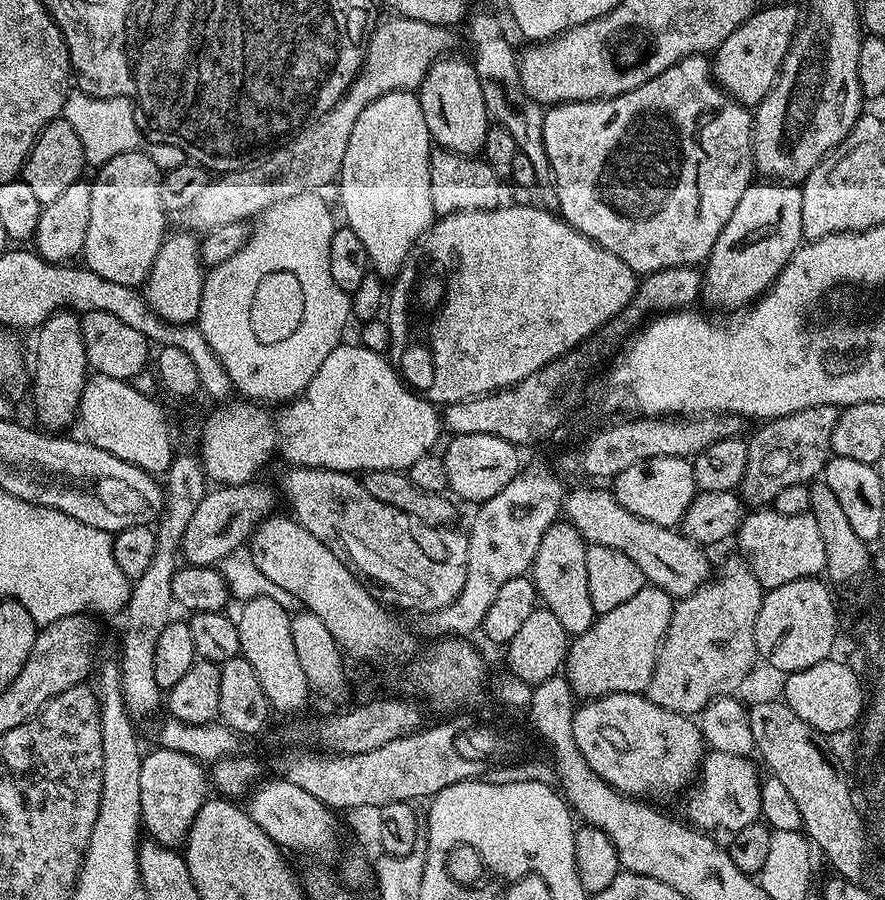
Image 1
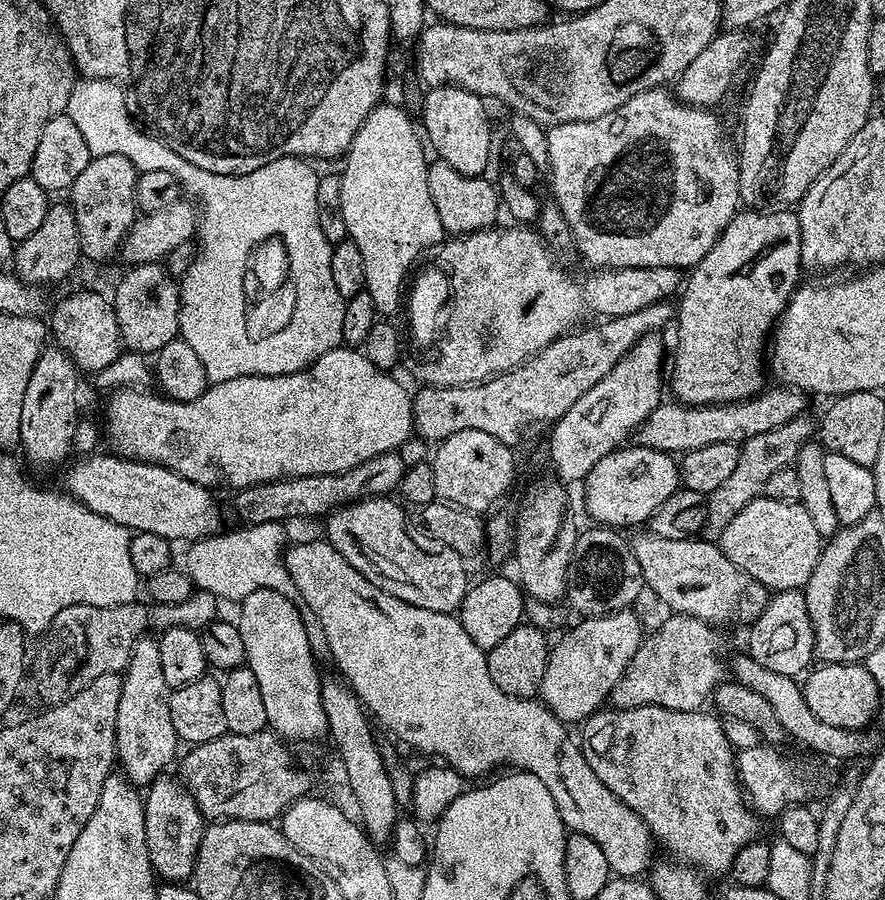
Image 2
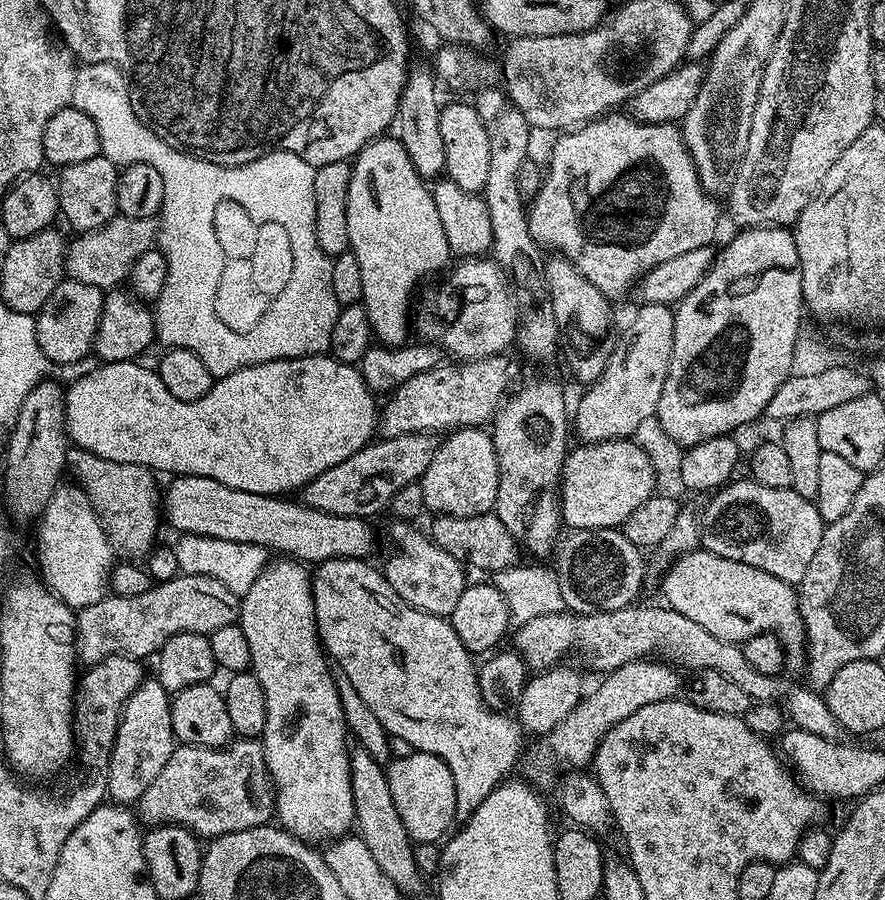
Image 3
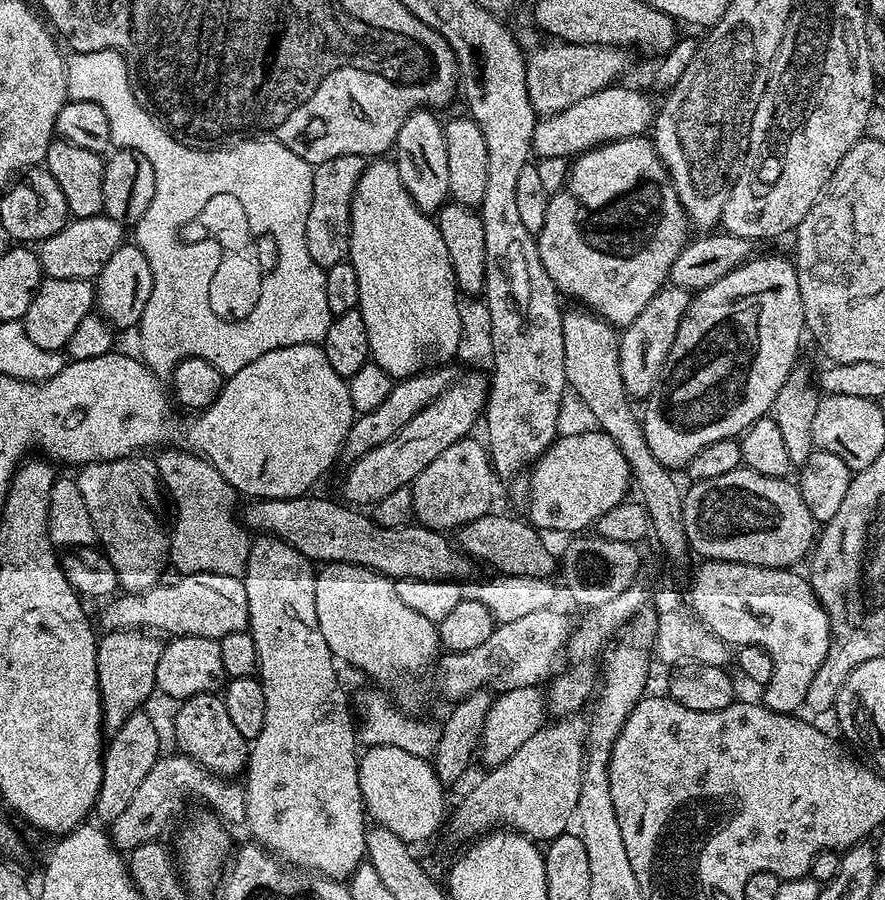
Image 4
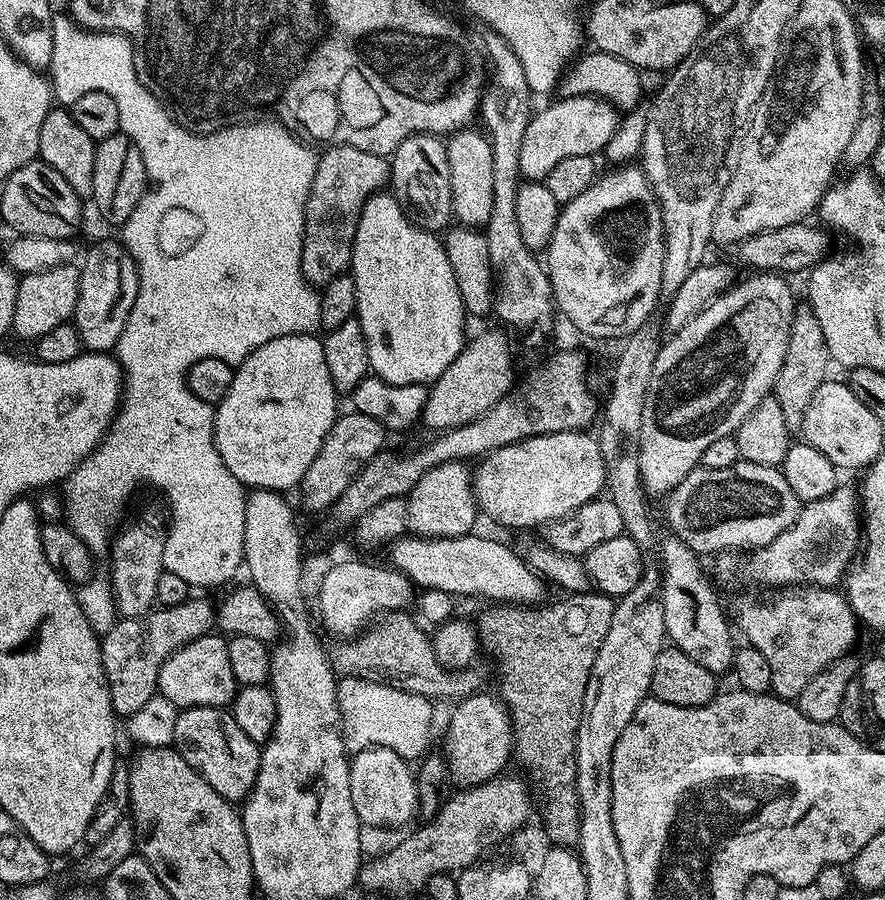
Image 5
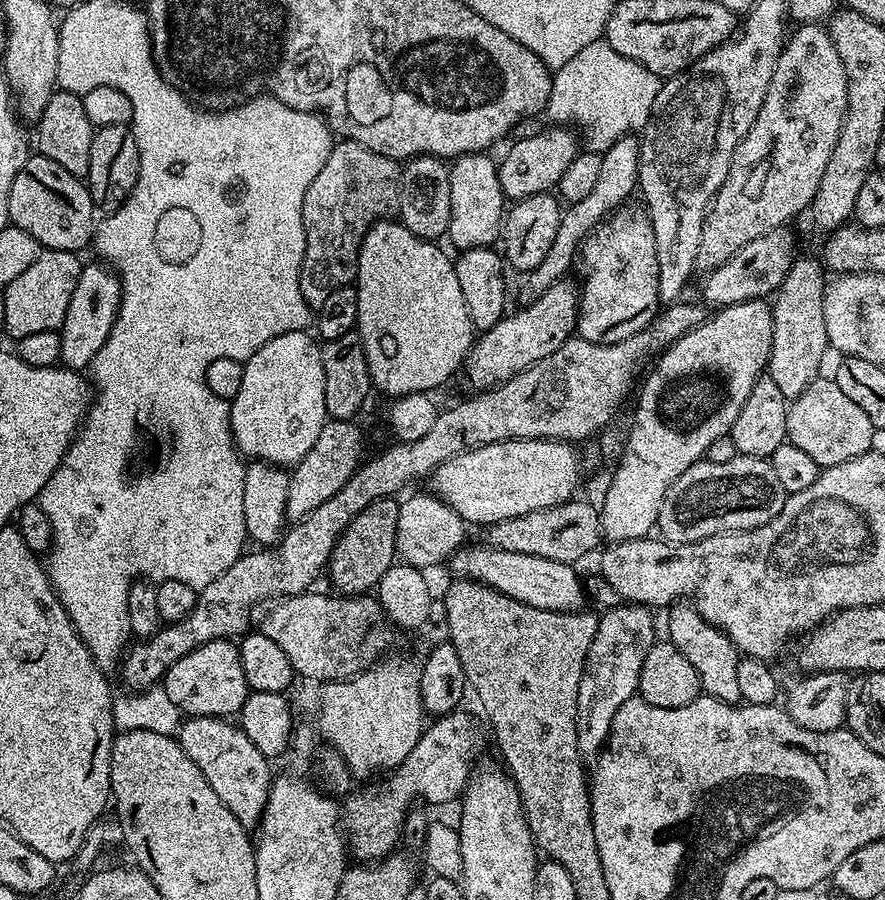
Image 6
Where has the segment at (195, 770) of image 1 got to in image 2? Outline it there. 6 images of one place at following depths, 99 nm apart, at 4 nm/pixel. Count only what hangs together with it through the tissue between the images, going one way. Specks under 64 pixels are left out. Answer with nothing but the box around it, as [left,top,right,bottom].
[143,775,206,882]

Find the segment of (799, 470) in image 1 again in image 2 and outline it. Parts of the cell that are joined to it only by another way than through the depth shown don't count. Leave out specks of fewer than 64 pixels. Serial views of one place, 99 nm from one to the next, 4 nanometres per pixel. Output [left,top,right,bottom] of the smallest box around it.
[702,414,814,538]

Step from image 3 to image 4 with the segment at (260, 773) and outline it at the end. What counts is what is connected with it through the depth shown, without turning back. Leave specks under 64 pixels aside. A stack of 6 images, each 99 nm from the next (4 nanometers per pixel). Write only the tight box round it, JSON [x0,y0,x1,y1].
[110,755,246,854]

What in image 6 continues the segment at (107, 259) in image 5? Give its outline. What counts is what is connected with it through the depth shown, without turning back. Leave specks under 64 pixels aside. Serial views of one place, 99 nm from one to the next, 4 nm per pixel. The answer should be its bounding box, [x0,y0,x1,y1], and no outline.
[58,263,120,370]

